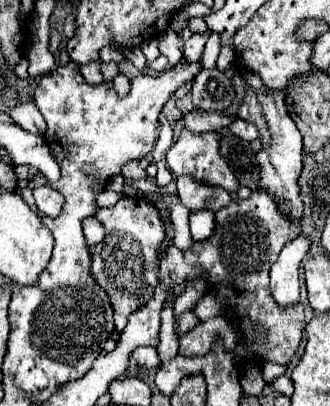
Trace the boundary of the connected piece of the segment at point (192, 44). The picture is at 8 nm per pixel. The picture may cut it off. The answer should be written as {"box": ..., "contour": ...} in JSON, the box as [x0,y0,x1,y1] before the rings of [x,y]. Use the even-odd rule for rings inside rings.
{"box":[183,32,211,62],"contour":[[[205,32],[205,34],[193,34],[187,42],[185,42],[185,48],[183,48],[183,58],[189,58],[193,62],[197,62],[203,54],[203,46],[207,42],[211,32]]]}

